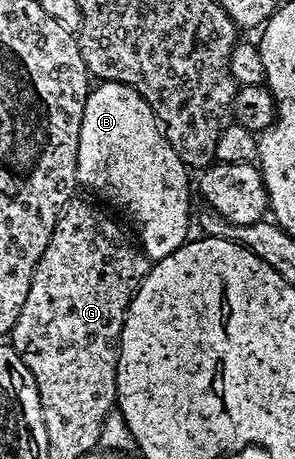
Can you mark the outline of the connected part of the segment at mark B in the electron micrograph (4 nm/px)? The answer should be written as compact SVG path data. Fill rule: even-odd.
M100 81L89 90L82 109L82 129L78 133L78 165L76 177L81 188L97 191L109 208L125 211L140 230L139 246L149 260L170 257L190 238L188 232L188 175L189 168L174 153L164 137L164 132L150 109L150 105L133 87L121 83Z

